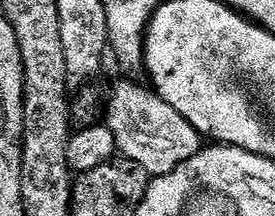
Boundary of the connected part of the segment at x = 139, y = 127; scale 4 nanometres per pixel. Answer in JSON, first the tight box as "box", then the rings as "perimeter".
{"box":[105,81,205,178],"perimeter":[[[131,81],[117,82],[115,90],[109,93],[105,101],[105,124],[115,137],[116,150],[126,160],[137,163],[148,175],[156,178],[173,171],[178,165],[185,163],[185,159],[193,159],[193,155],[197,155],[200,149],[204,148],[205,141],[180,113],[173,111],[173,107],[165,103],[165,99],[161,99],[159,94],[150,88],[147,89],[142,89]]]}

